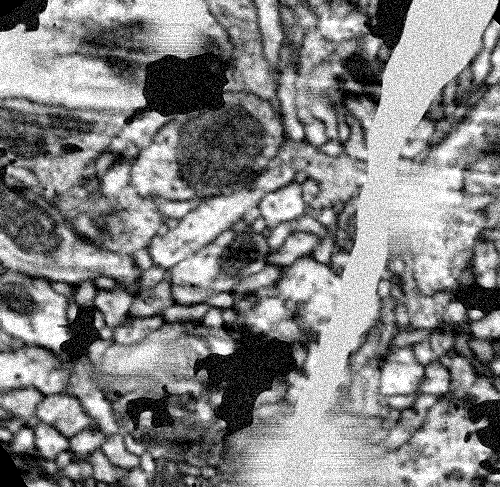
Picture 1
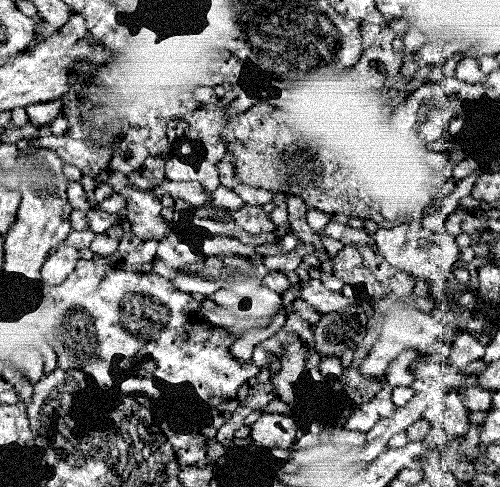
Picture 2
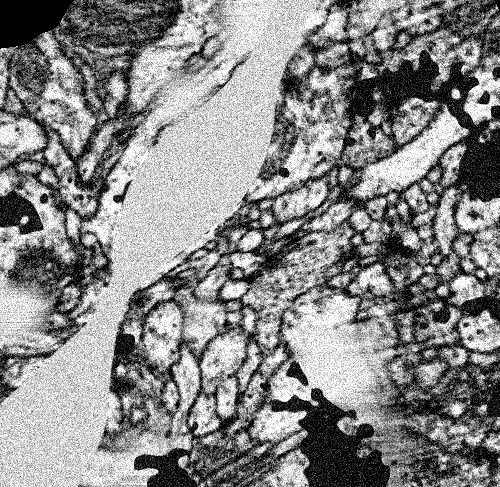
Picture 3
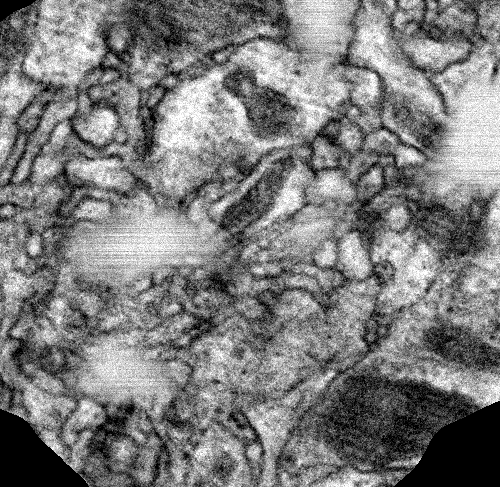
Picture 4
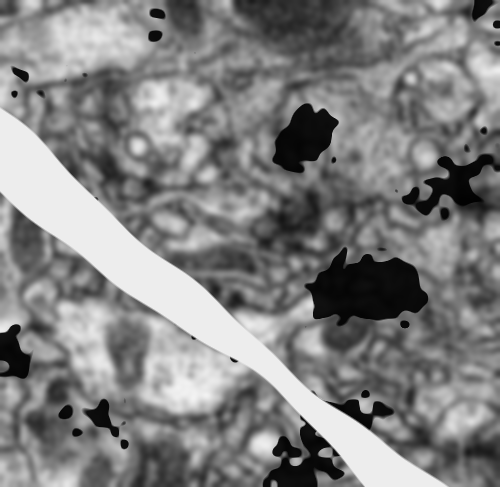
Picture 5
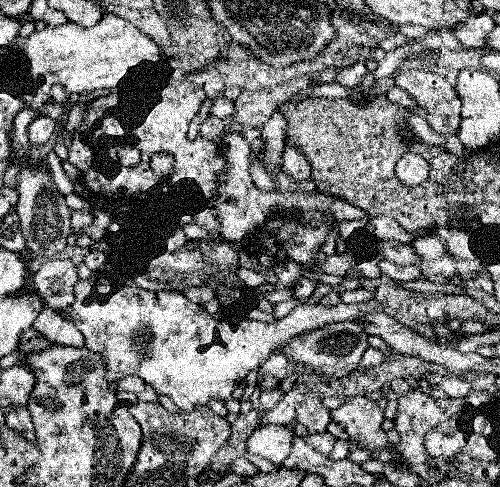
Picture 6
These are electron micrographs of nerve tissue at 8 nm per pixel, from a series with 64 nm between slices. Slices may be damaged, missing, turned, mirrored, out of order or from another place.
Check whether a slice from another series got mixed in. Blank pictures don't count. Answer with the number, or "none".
3

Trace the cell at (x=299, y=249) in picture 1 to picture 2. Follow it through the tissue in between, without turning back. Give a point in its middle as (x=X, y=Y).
(x=326, y=302)

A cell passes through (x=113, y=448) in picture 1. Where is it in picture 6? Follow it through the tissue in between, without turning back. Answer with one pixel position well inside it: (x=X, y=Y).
(x=13, y=393)

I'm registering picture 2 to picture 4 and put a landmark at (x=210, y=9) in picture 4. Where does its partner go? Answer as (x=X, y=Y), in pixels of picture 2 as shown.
(x=111, y=437)

